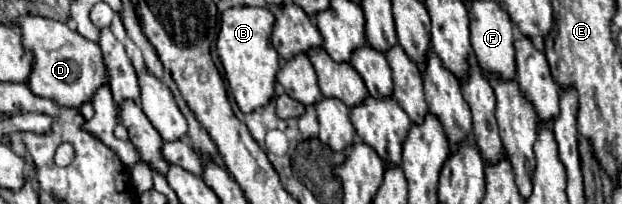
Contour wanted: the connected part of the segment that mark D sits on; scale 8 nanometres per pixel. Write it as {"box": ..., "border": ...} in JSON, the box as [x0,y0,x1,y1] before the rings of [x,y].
{"box":[16,16,108,108],"border":[[[18,16],[16,24],[22,32],[24,48],[32,52],[28,88],[36,96],[54,100],[64,108],[80,108],[84,102],[92,100],[98,86],[108,82],[108,74],[104,72],[104,58],[96,42],[86,40],[66,24],[44,16]]]}

